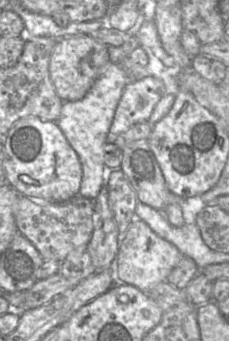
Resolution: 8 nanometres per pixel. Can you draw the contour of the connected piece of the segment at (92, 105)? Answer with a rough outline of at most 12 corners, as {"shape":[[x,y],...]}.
{"shape":[[109,62],[56,124],[82,166],[78,195],[106,186],[104,145],[127,83]]}

